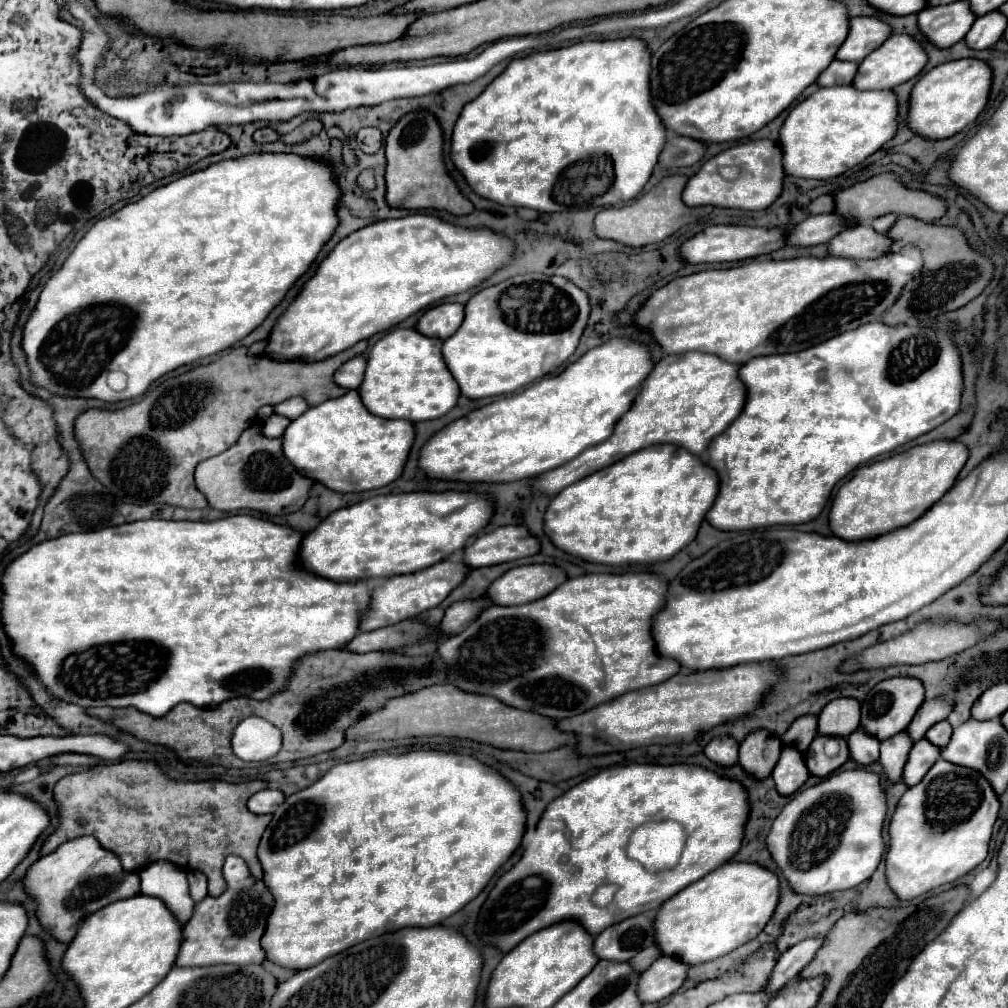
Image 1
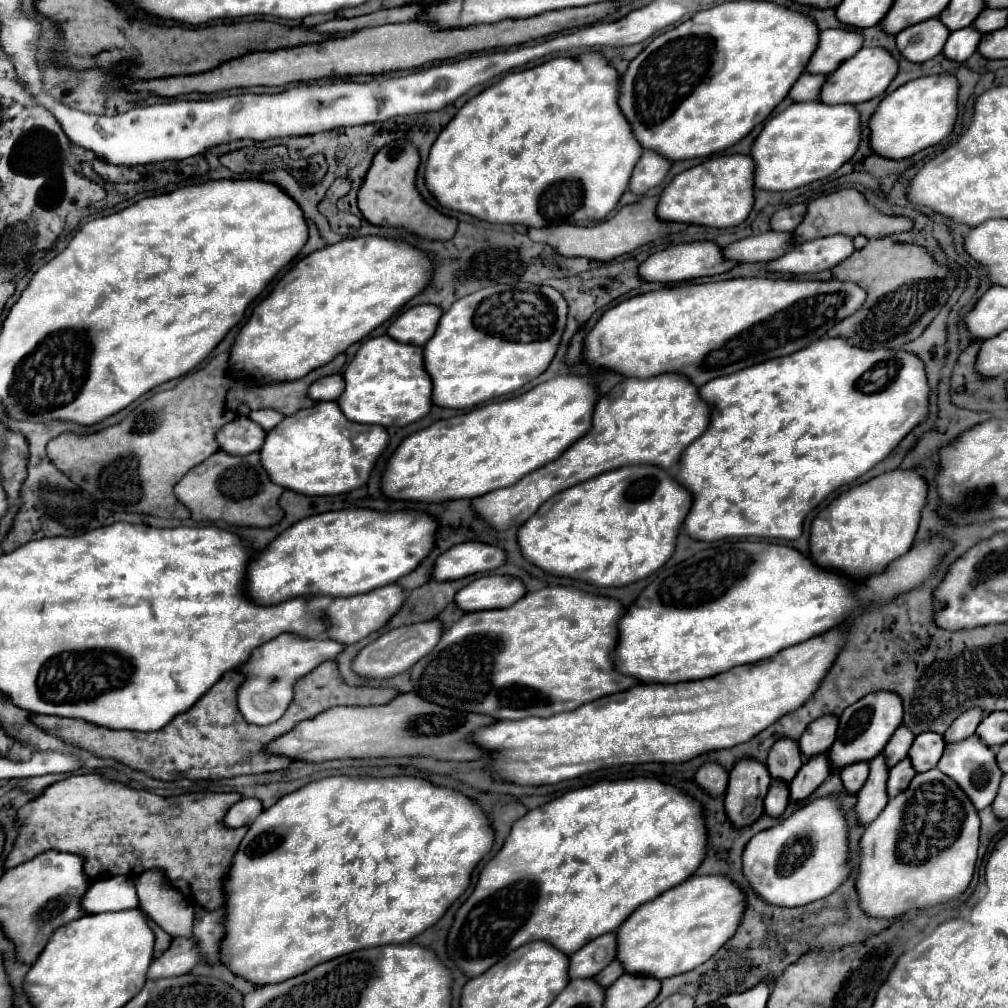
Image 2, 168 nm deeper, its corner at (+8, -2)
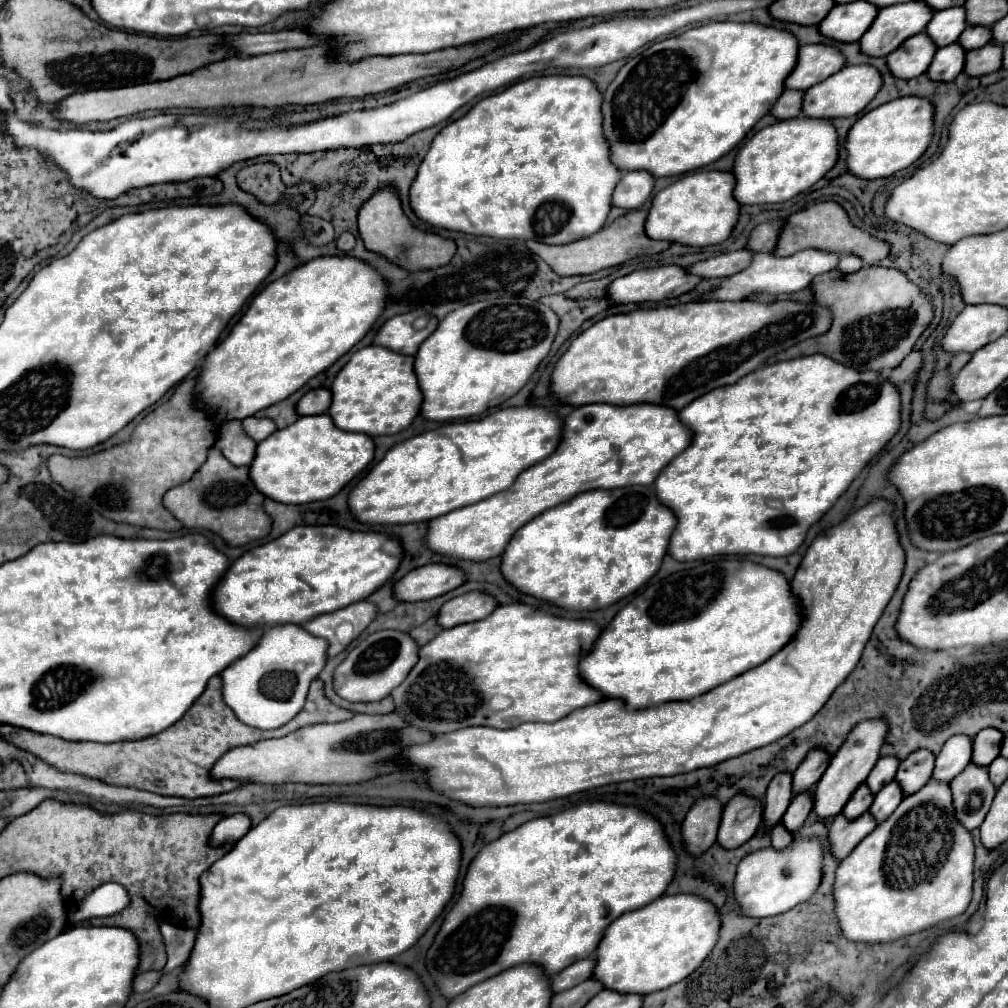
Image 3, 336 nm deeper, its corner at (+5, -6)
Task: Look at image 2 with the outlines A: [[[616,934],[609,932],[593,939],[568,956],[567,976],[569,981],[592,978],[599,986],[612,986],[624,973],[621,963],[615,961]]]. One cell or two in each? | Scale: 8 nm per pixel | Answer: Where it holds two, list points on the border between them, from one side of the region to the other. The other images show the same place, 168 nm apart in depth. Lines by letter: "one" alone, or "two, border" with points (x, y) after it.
A: two, border (614, 961), (611, 961), (593, 978)

